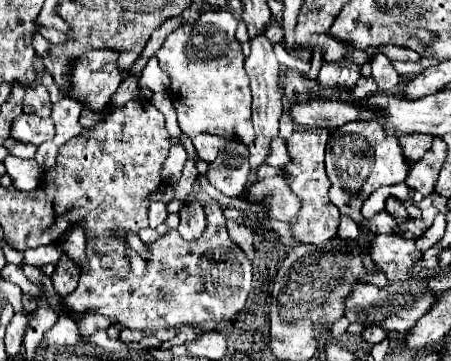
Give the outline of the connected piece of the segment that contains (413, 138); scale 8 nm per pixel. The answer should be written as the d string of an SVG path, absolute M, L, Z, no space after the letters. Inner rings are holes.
M411 133L411 135L399 137L403 155L407 157L407 163L415 165L427 153L427 149L431 147L431 141L433 141L431 135L425 135L425 133Z

